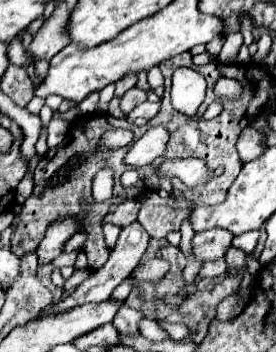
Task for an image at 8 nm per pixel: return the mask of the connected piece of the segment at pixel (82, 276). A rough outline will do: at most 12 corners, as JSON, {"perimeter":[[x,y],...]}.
{"perimeter":[[89,267],[77,269],[67,279],[65,291],[79,285],[93,273]]}

